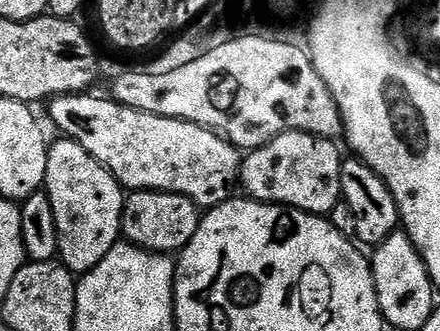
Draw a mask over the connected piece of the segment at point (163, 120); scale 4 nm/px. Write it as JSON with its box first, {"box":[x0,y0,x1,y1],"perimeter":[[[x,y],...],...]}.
{"box":[48,92,242,211],"perimeter":[[[92,92],[68,93],[66,97],[54,97],[48,102],[49,117],[58,129],[58,134],[68,140],[78,141],[93,158],[102,165],[121,184],[122,190],[140,191],[154,189],[156,193],[178,193],[189,197],[202,210],[208,211],[215,205],[222,205],[230,200],[229,193],[239,181],[242,154],[239,150],[220,137],[212,133],[207,127],[196,125],[183,119],[171,119],[163,115],[151,115],[147,111],[135,111],[131,107],[105,97],[92,97]]]}

